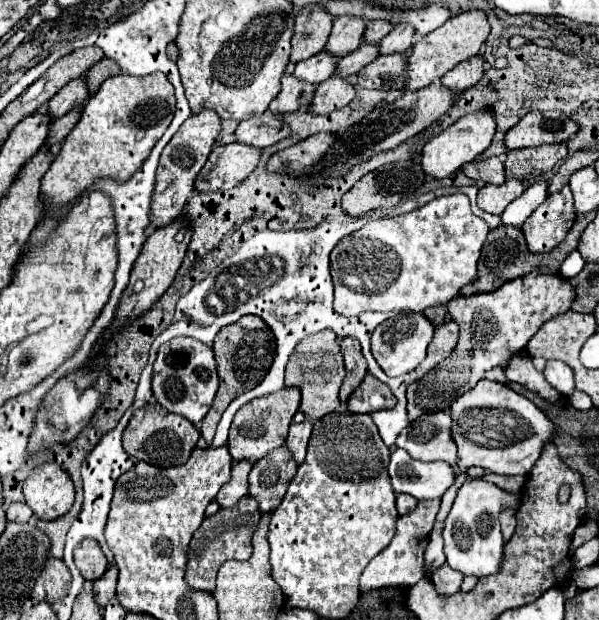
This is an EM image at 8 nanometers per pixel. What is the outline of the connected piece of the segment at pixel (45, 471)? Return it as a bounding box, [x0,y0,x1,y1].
[24,463,74,521]

